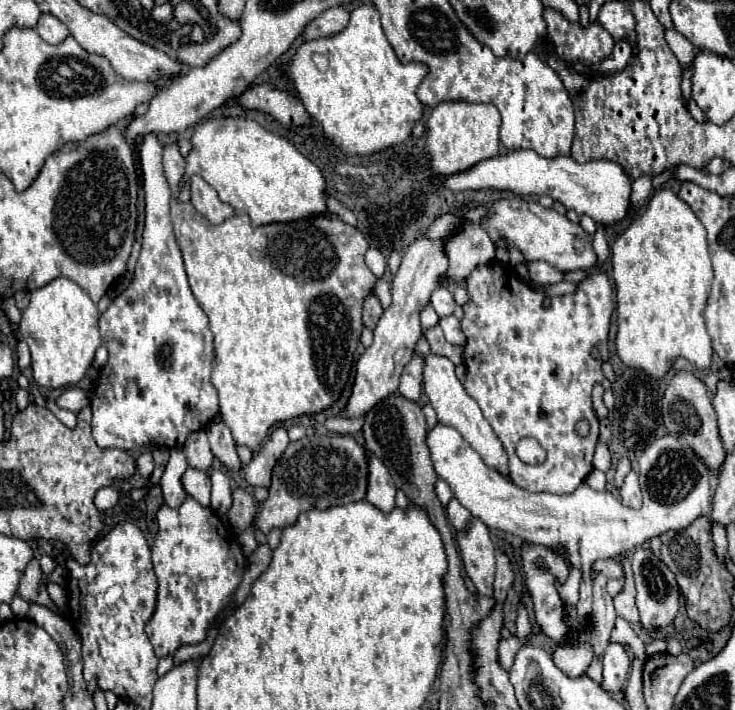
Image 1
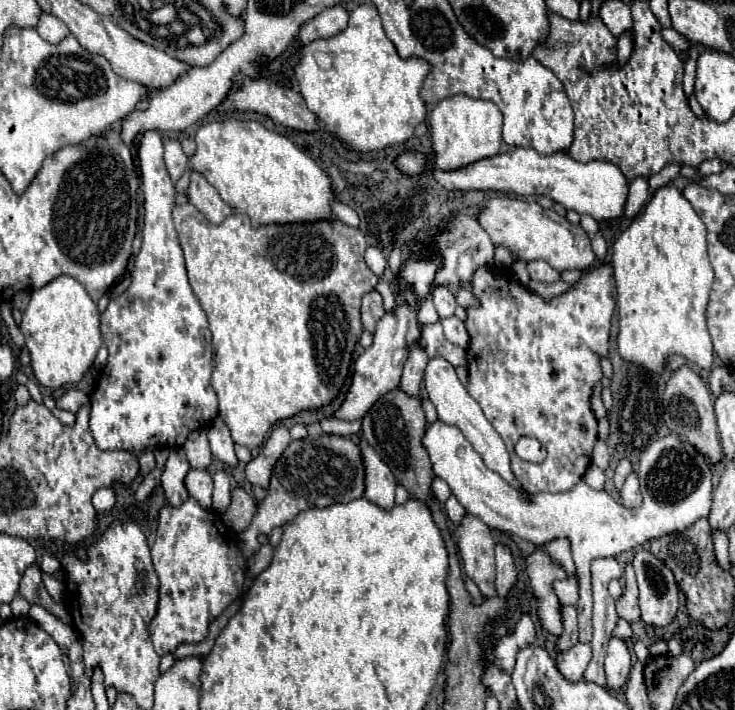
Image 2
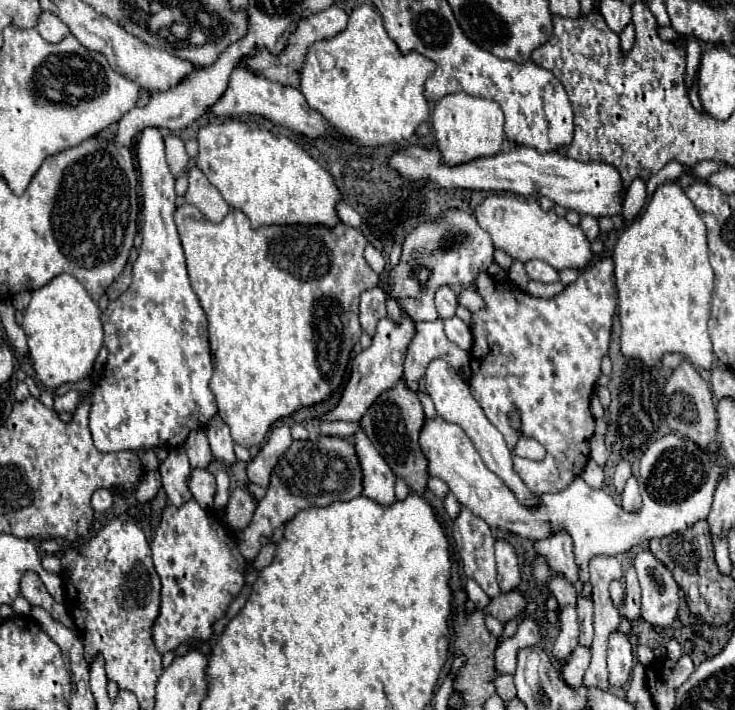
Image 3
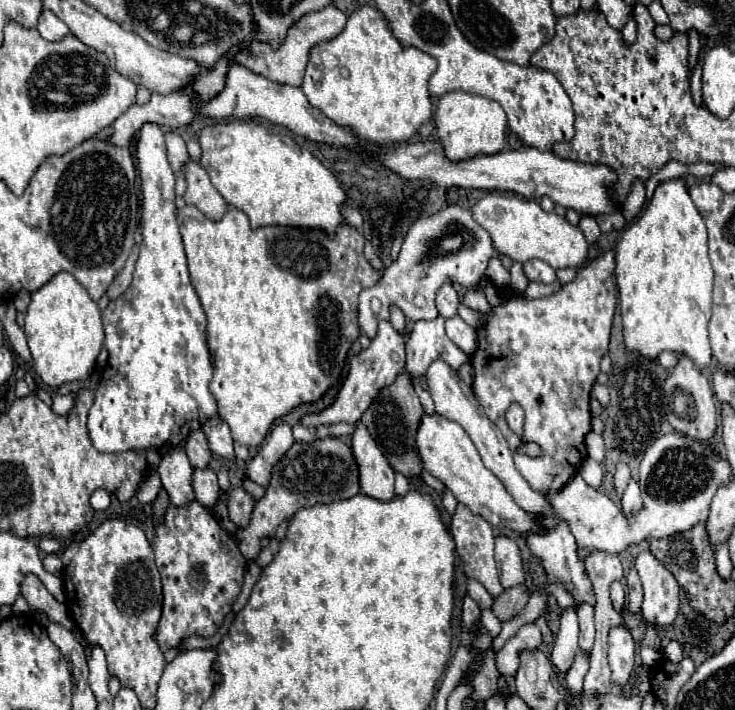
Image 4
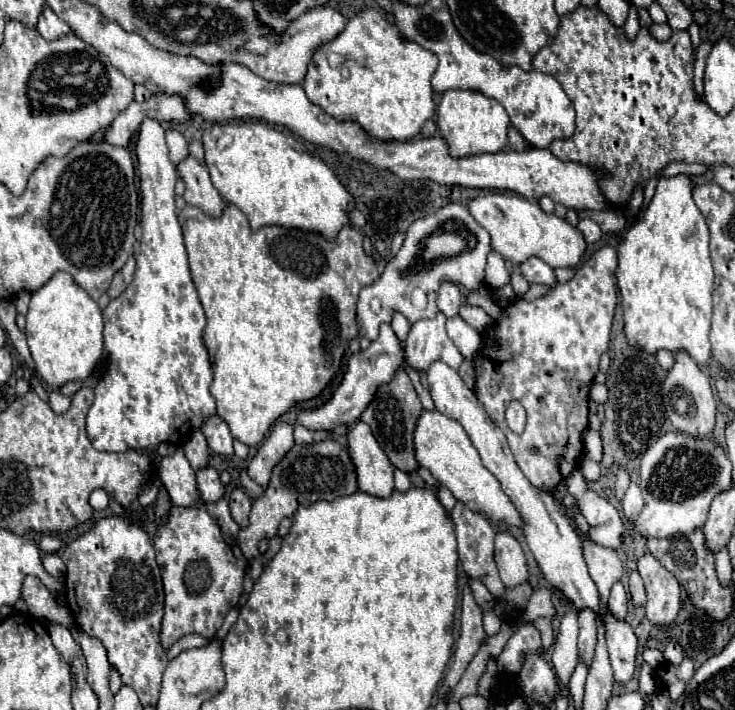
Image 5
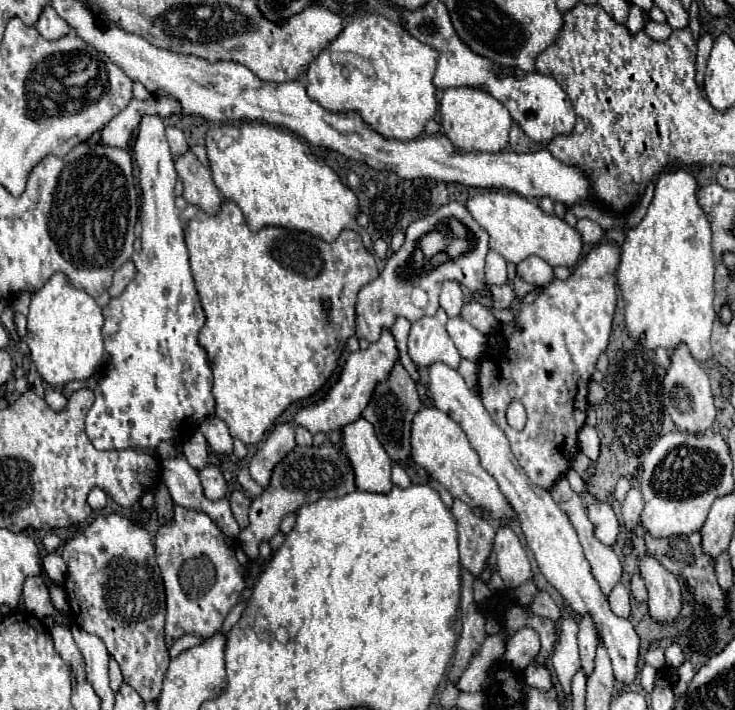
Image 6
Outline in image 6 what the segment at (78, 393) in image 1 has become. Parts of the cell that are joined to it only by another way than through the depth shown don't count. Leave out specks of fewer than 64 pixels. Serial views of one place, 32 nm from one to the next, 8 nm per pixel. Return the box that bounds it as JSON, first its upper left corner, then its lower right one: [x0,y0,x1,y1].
[44,390,68,412]

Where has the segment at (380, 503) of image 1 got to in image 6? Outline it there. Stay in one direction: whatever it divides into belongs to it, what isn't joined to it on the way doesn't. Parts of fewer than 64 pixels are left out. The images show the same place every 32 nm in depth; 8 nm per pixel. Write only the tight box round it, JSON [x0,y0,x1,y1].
[342,418,392,494]

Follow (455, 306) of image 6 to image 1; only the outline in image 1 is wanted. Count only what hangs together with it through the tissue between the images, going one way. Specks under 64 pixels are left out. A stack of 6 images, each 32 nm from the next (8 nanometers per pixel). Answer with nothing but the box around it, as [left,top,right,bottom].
[430,286,454,318]

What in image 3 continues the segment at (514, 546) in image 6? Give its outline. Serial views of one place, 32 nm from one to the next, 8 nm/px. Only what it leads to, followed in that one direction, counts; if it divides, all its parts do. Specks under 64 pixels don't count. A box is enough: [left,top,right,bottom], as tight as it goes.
[496,540,520,594]

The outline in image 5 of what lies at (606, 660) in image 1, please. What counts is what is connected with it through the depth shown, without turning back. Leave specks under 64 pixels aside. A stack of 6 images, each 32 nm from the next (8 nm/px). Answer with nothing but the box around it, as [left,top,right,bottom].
[606,618,638,684]

